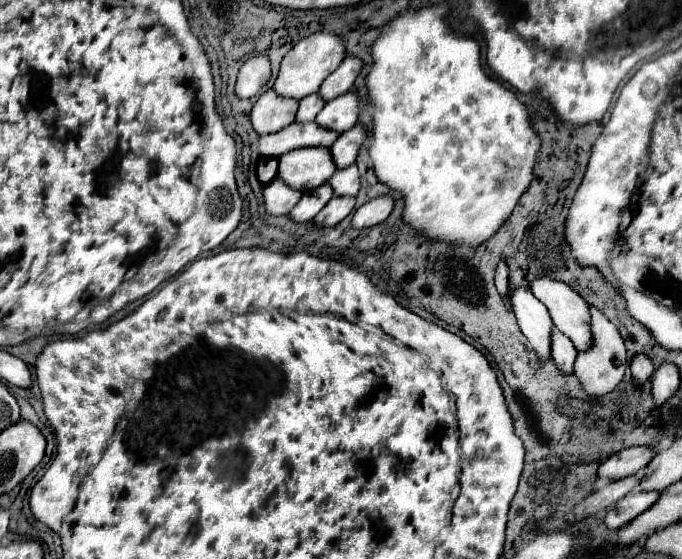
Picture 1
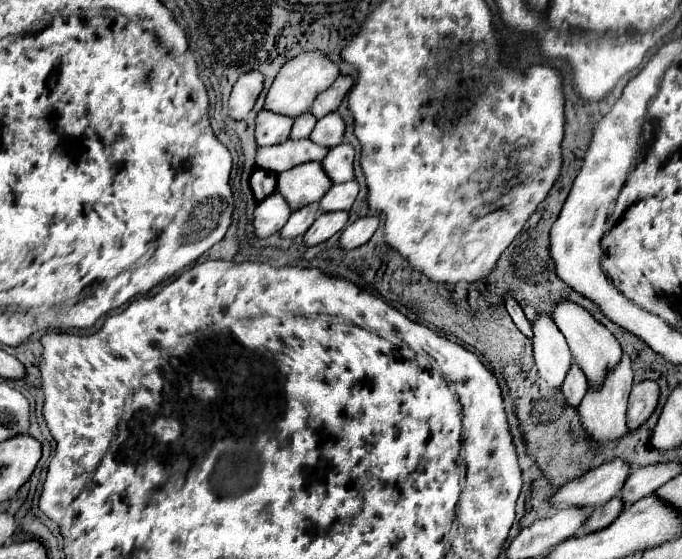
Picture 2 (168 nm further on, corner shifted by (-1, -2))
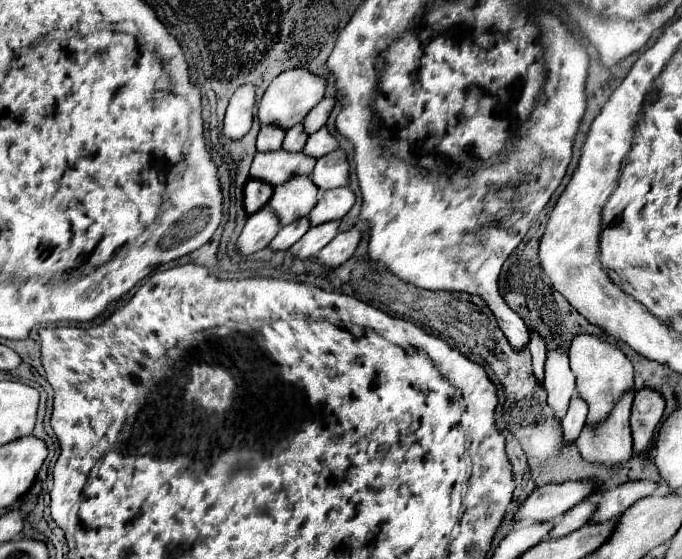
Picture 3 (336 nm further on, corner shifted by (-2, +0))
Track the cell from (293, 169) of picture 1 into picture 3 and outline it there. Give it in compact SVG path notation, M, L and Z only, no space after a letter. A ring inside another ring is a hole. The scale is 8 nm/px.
M295 177L285 185L275 187L269 207L277 215L281 227L285 227L311 213L317 203L317 193L319 189L315 189L315 183L309 177Z

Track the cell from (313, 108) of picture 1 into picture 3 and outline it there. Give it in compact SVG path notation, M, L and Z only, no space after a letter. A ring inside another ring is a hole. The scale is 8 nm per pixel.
M295 125L287 131L287 135L283 139L283 149L291 151L291 153L299 153L299 151L303 151L305 141L307 141L307 135L303 131L303 125Z

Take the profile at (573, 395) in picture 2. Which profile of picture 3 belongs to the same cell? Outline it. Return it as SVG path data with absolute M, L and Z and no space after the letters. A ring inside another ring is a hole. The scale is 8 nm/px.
M581 397L571 399L569 411L561 421L563 427L563 441L565 443L575 443L581 429L585 427L585 417L587 417L587 403Z

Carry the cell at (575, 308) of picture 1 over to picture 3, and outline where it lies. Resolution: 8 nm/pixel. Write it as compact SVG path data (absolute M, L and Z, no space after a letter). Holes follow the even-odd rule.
M579 335L571 343L569 359L571 359L571 369L577 377L577 393L589 405L587 425L593 427L593 425L601 423L603 419L607 419L607 415L613 411L615 403L623 395L635 393L633 365L625 357L625 353L619 351L615 345L601 341L599 337L593 337L593 335Z

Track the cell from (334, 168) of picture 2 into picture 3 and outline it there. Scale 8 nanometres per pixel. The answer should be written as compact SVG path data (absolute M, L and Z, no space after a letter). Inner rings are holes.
M337 149L317 161L311 181L319 187L319 191L329 191L347 185L347 175L349 175L347 155L341 149Z

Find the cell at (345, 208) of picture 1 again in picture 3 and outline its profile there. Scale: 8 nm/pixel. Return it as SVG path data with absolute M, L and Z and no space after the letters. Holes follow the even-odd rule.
M329 221L317 227L311 227L291 249L289 253L297 259L315 257L335 235L339 233L339 221Z

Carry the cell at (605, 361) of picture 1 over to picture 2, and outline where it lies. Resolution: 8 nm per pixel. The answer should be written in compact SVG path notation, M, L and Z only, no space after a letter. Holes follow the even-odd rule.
M624 353L622 361L604 377L602 385L598 385L598 387L588 385L586 397L578 405L582 427L592 435L592 439L604 443L604 441L620 439L628 431L628 427L626 427L626 403L628 403L630 389L632 389L632 369L630 369L630 357Z

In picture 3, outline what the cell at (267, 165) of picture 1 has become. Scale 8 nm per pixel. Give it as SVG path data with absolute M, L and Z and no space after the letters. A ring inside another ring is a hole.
M251 179L251 181L245 185L245 201L243 201L245 211L247 211L249 215L257 213L259 209L263 209L263 207L269 203L271 195L273 195L273 187L271 187L271 185L261 183L261 181L257 181L257 179Z

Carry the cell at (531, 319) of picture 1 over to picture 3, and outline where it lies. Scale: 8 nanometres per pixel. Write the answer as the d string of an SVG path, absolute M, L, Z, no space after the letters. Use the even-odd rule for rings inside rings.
M561 349L549 351L547 353L547 363L545 363L545 381L543 381L545 391L549 393L547 403L555 413L555 419L563 419L567 413L569 401L577 395L575 391L575 375L569 367L569 357Z

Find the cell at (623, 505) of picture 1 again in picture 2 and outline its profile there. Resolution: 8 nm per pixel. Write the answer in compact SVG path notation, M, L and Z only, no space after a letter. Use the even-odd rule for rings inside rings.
M614 497L614 499L610 499L606 505L596 507L596 509L590 513L588 521L586 521L588 531L604 529L606 525L614 523L616 517L618 517L622 511L624 511L624 505L622 505L622 499L620 499L620 497Z

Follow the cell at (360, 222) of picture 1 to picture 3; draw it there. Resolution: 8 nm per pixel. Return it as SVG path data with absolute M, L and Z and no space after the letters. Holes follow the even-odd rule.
M355 229L339 233L331 243L327 243L317 253L317 261L329 269L337 269L339 265L343 265L353 255L355 247L359 245L359 239L361 239L361 233Z

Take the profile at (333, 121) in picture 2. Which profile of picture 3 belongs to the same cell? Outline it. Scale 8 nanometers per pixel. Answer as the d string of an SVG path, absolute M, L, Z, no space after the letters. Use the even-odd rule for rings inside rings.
M323 127L317 133L309 135L303 153L309 155L309 157L313 157L313 159L319 159L319 157L323 157L323 155L327 155L327 153L331 153L335 149L337 149L335 137L327 131L327 127Z

